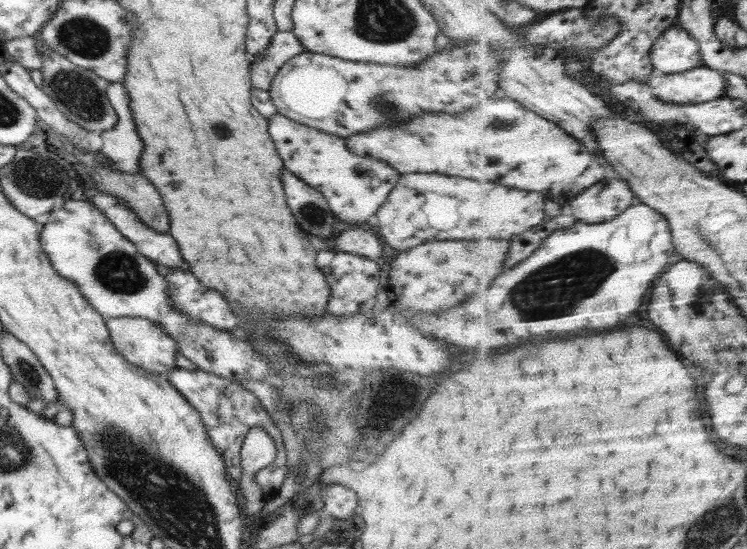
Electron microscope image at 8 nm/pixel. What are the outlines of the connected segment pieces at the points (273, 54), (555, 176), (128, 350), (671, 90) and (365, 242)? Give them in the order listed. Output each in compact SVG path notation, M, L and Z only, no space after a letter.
M276 32L270 40L270 46L266 46L266 52L262 56L256 58L247 52L247 60L250 61L250 72L252 72L250 74L252 86L269 91L272 80L280 67L290 58L304 51L304 45L298 41L293 32Z
M503 94L492 97L490 101L482 99L461 113L429 112L420 116L414 115L402 126L408 126L408 138L394 138L394 134L392 134L394 130L386 128L384 125L384 127L352 133L346 138L346 145L348 145L348 149L352 150L352 153L380 159L395 170L400 170L402 174L408 174L408 172L434 174L436 172L436 174L476 180L476 168L482 168L482 166L490 168L490 166L498 166L498 164L502 164L502 166L508 164L512 170L516 170L524 162L540 162L542 166L546 164L546 170L552 176L546 176L546 186L538 186L538 188L554 188L554 190L538 190L538 192L543 193L547 199L556 200L564 206L571 204L571 201L587 188L606 180L607 162L590 151L580 139L564 130L559 123Z
M122 317L105 318L105 323L116 350L133 365L163 375L177 368L176 356L179 354L178 345L162 329L162 325L158 321L146 318Z
M704 65L686 72L653 76L646 81L654 93L670 103L702 103L726 97L728 79L720 71Z
M362 227L350 228L336 236L336 248L339 251L358 254L372 261L376 261L382 256L384 248L382 248L380 238L362 230Z

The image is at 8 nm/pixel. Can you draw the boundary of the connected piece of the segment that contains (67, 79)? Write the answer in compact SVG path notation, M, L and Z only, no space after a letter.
M40 45L42 56L43 83L41 89L54 101L56 108L71 121L88 130L107 131L118 121L118 116L107 99L106 88L109 84L104 78L95 78L94 71L76 66L66 57L46 46Z

